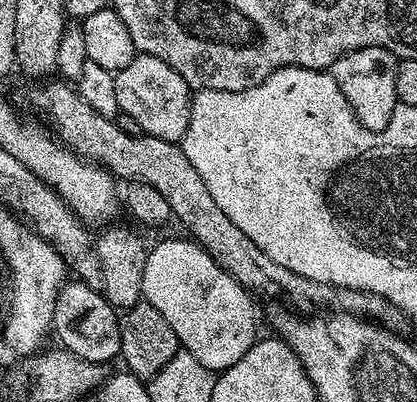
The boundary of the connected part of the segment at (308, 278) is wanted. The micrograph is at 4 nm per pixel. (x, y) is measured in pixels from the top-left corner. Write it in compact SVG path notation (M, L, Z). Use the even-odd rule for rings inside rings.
M41 82L38 88L29 92L29 104L41 116L49 119L48 127L55 133L56 139L78 156L100 164L110 176L121 182L150 184L167 198L167 206L174 217L181 219L188 235L202 244L215 258L215 262L235 282L239 282L250 293L261 296L287 296L294 304L298 313L309 314L318 310L336 310L350 312L352 316L368 318L382 326L393 326L399 319L399 313L391 302L382 296L370 292L356 292L350 288L336 288L323 282L315 282L312 275L292 272L287 266L279 266L279 262L271 262L267 254L259 248L211 198L211 190L203 178L199 178L199 170L191 166L184 147L180 143L172 144L163 138L154 136L132 136L123 130L110 117L95 114L87 102L79 95L76 87L69 82ZM121 179L121 180L120 180ZM258 292L258 293L257 293ZM297 307L297 308L296 308Z

